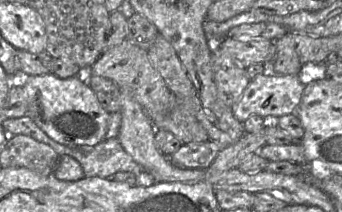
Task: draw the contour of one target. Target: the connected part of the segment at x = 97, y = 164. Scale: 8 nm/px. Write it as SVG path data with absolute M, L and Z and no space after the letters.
M118 137L104 139L88 154L82 154L76 148L71 148L71 153L68 156L80 163L84 177L108 178L118 171L132 172L135 175L145 171L124 150Z

